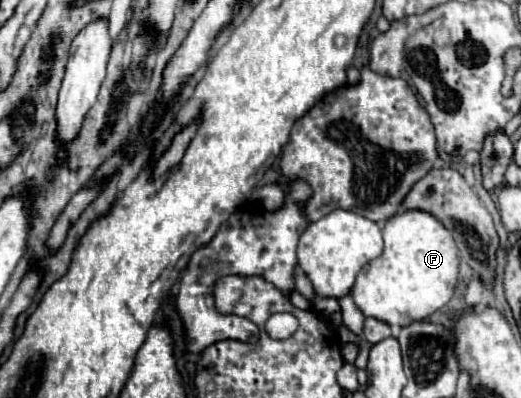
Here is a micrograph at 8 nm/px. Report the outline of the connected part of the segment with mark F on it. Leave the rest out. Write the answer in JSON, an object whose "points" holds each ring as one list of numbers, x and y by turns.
{"points":[[404,211,390,217,386,221,386,227,382,229,382,235,384,235,382,255,362,267,350,291,356,307,364,313,364,317,374,317,388,325,398,327,406,327,416,319,428,319,454,295,454,285,458,279,458,251,452,235,438,219,424,211]]}

